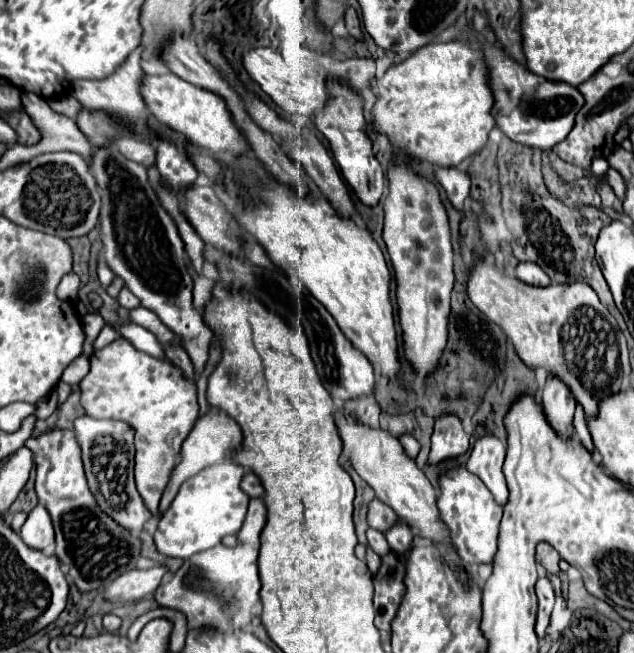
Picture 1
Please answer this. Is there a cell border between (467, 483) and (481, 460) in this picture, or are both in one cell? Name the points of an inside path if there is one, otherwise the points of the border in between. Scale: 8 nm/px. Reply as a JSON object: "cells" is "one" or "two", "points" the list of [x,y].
{"cells":"two","points":[[466,466],[469,472],[478,476],[485,483],[485,486],[495,497],[496,503],[503,507]]}

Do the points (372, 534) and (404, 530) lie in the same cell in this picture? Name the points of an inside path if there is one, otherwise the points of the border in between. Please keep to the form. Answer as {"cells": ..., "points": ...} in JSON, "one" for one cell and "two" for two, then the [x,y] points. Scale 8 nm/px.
{"cells":"two","points":[[384,531],[385,538],[389,543],[390,549]]}

